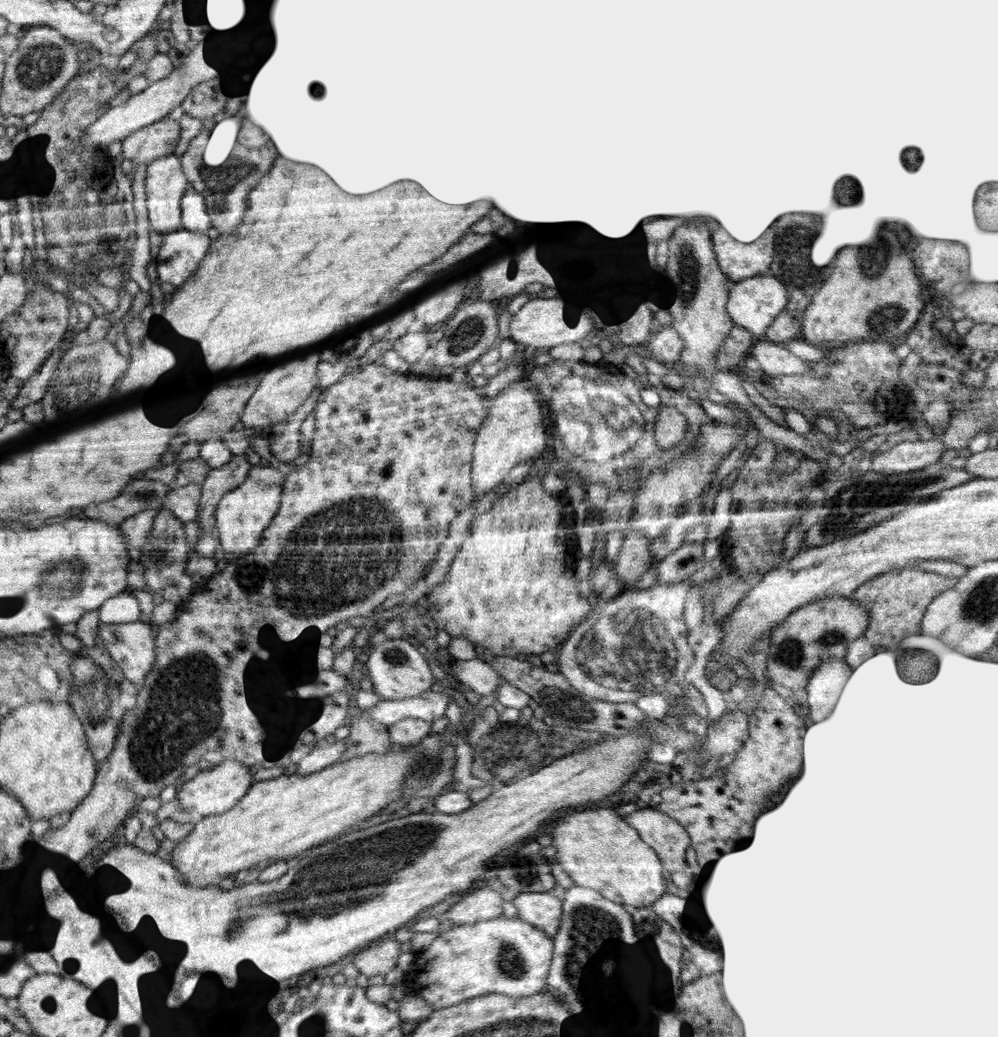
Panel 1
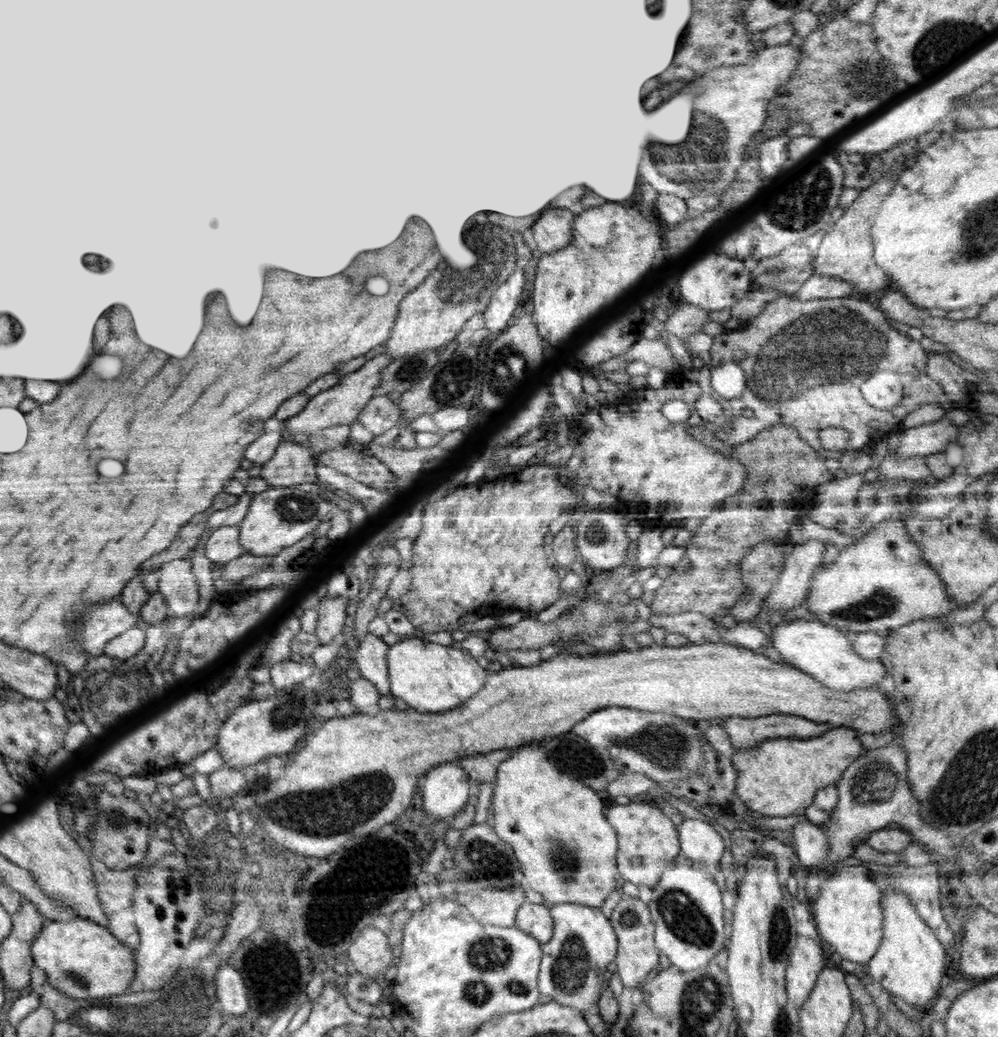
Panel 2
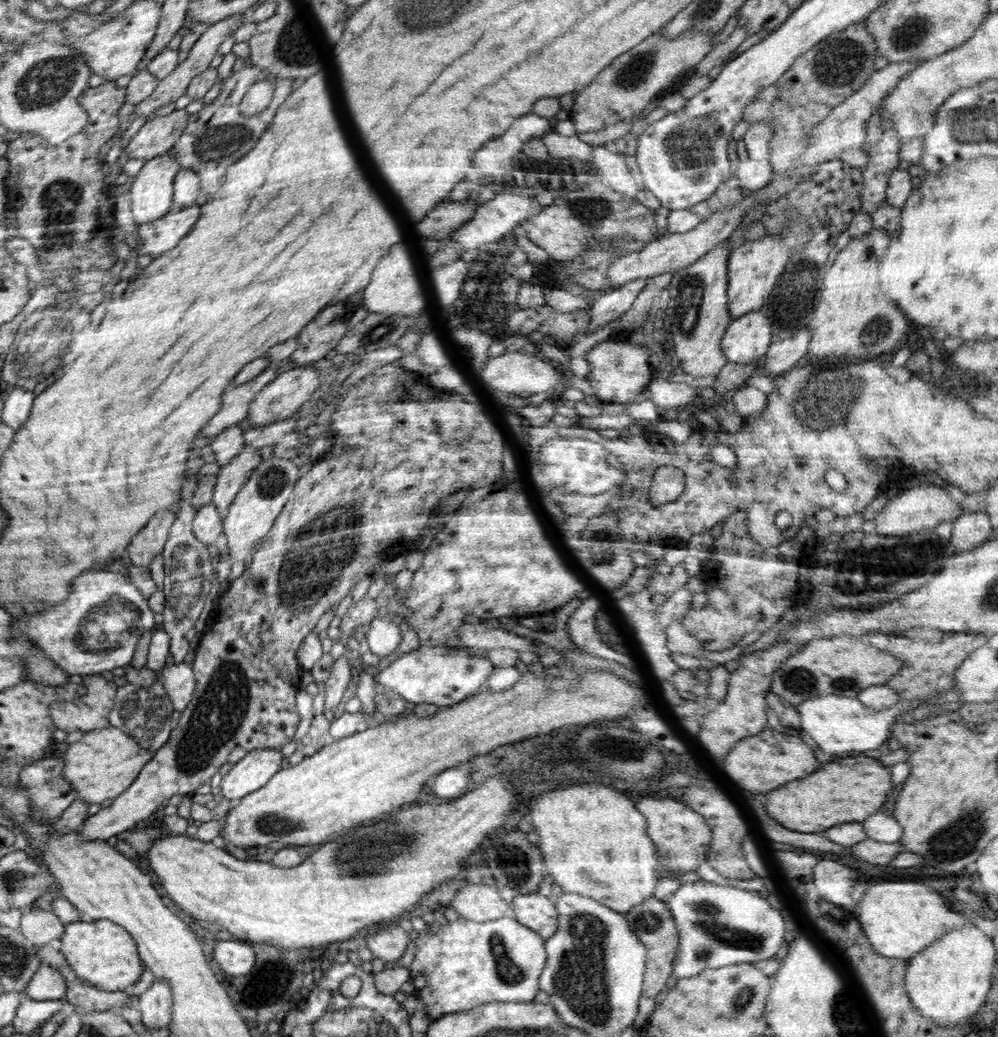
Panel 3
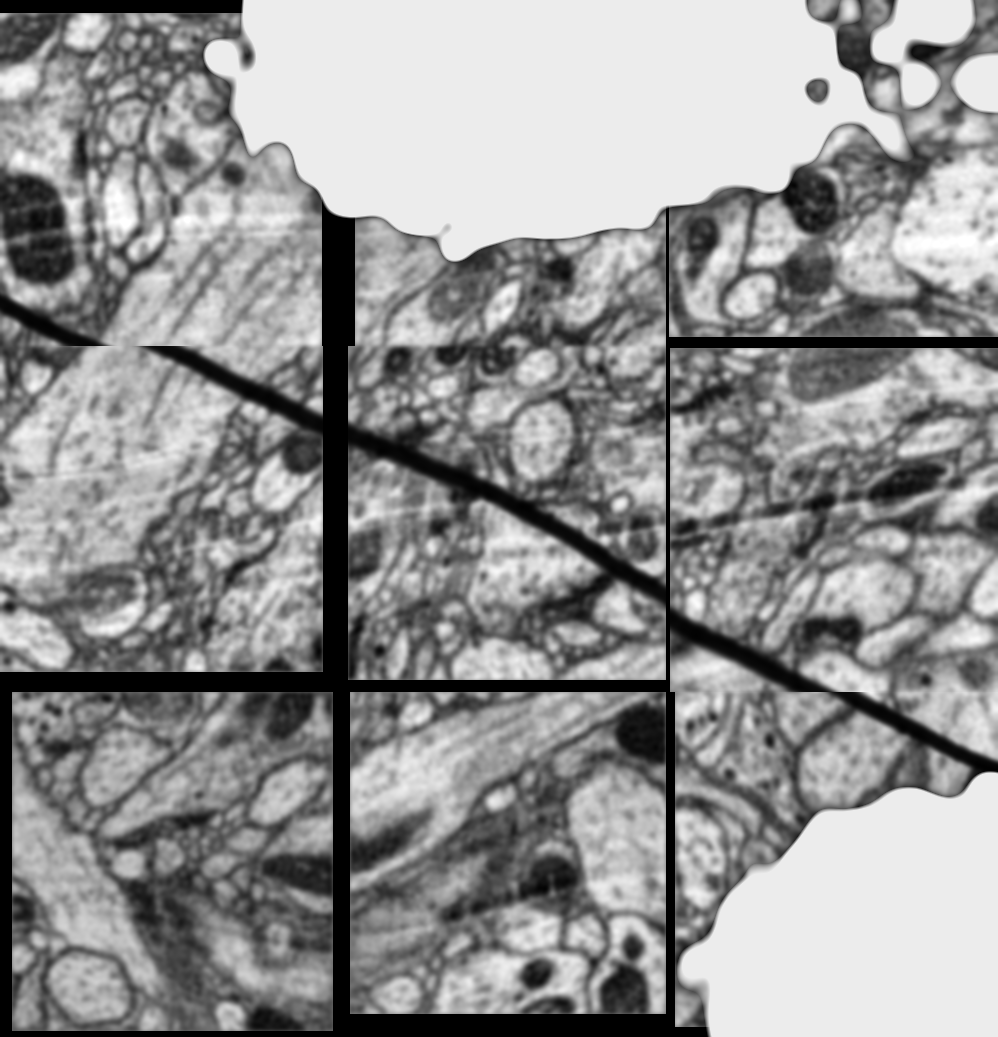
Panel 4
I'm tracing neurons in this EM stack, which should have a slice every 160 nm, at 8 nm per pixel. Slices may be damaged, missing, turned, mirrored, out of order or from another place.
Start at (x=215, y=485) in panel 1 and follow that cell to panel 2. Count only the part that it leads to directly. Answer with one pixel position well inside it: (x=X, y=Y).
(x=294, y=464)

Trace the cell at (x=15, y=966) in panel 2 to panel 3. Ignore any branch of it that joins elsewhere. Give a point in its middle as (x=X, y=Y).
(x=48, y=984)

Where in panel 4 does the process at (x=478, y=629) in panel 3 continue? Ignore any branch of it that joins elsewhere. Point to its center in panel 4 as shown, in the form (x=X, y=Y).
(x=575, y=634)

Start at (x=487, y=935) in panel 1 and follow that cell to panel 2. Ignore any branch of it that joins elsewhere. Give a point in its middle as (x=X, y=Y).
(x=452, y=977)

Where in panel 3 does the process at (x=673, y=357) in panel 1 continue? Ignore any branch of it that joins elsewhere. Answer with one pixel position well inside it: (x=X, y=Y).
(x=667, y=394)

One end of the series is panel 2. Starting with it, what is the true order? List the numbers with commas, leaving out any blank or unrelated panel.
2, 4, 3, 1

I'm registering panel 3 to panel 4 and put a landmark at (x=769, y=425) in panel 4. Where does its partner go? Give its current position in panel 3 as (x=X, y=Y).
(x=753, y=463)

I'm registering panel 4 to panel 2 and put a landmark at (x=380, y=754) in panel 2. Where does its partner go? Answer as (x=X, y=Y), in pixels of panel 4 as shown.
(x=437, y=768)

